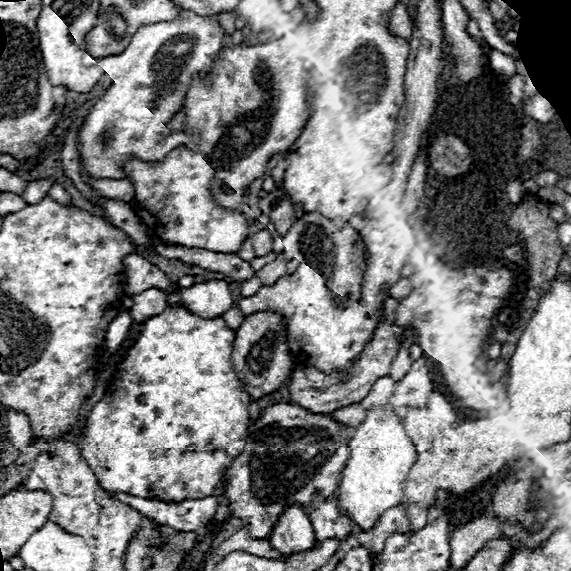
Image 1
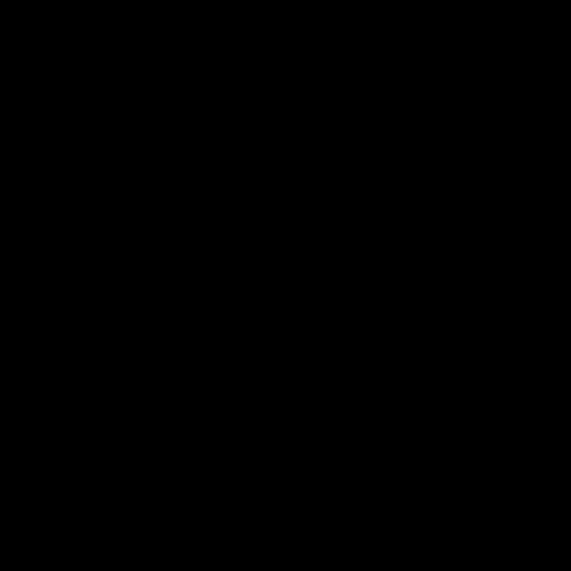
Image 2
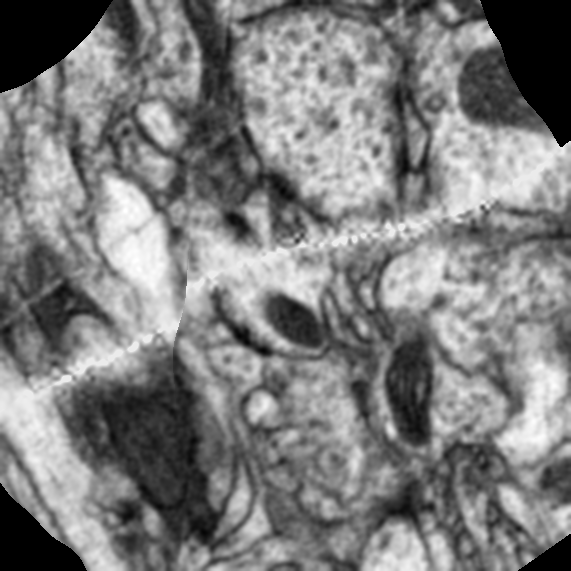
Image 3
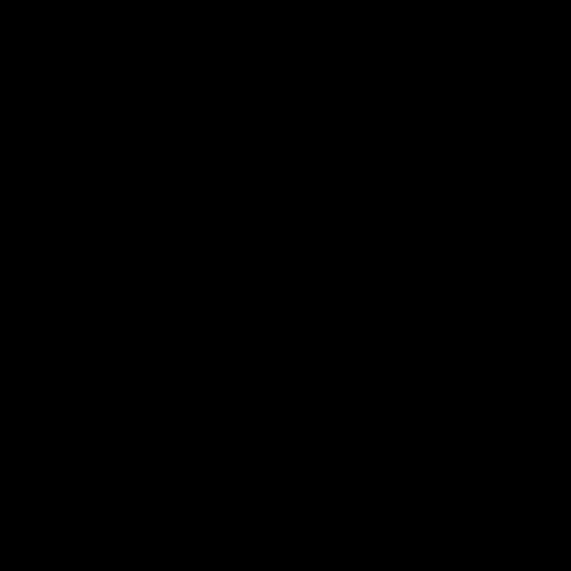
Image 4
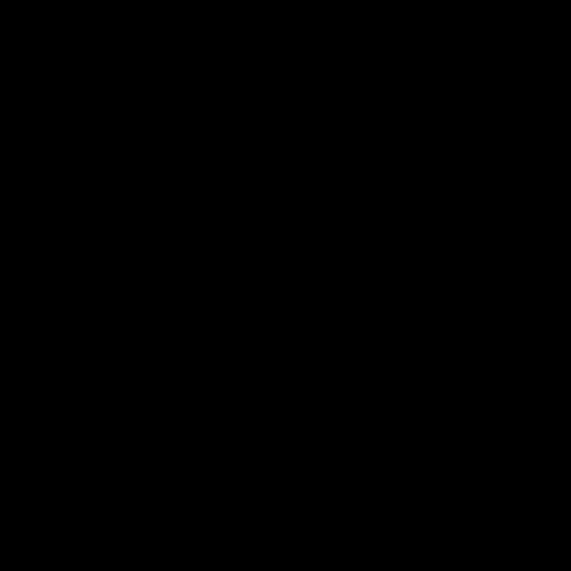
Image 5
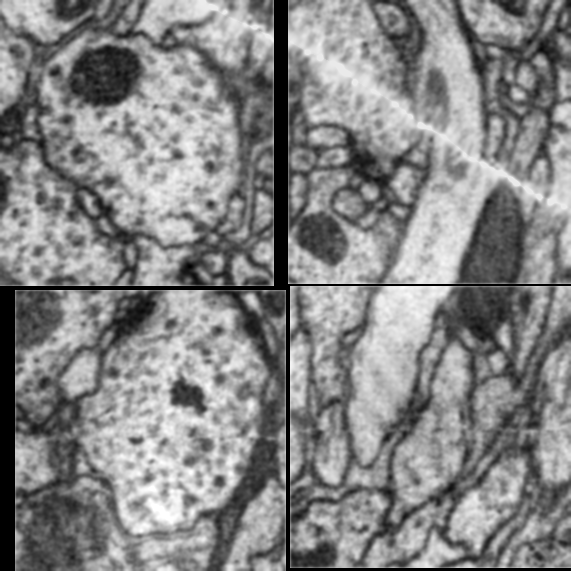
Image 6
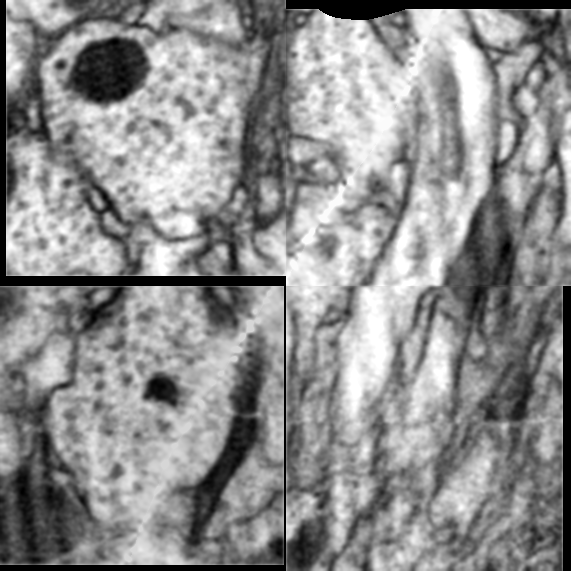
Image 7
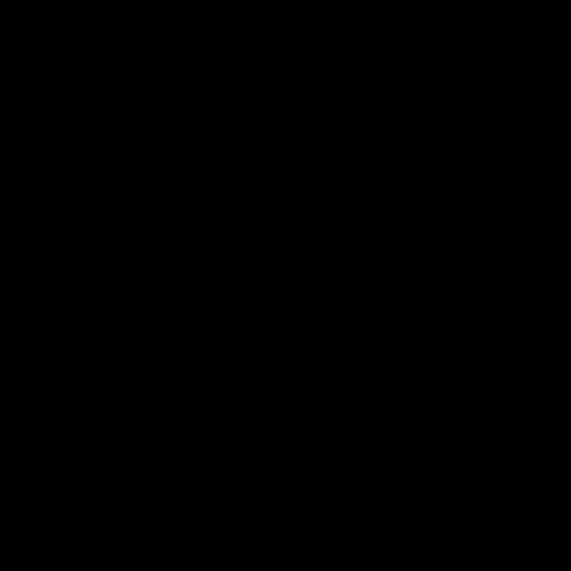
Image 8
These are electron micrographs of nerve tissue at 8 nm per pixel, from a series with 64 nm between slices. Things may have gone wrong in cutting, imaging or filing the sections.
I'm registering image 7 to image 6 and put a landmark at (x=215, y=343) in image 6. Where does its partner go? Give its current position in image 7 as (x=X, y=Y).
(x=186, y=336)

